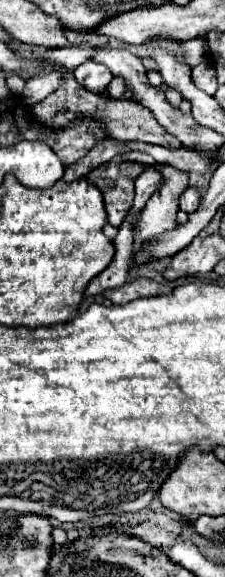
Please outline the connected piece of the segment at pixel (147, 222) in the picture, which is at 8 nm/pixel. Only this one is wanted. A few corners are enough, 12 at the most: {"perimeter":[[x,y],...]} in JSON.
{"perimeter":[[155,164],[165,182],[135,226],[137,252],[147,238],[178,226],[177,198],[189,174]]}

